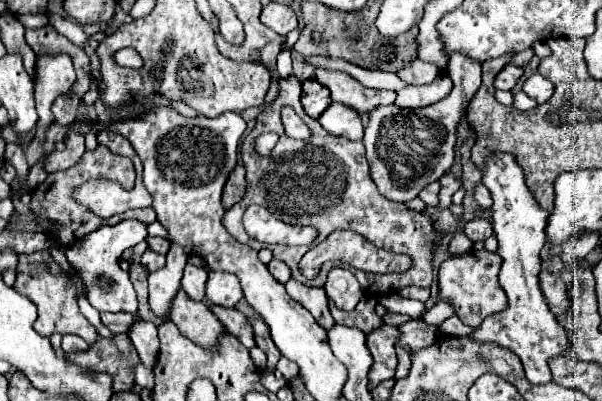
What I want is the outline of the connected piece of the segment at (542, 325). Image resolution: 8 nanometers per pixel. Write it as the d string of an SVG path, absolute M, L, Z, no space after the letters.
M494 154L486 160L484 186L492 194L492 224L494 236L498 238L498 254L502 256L500 270L500 286L508 296L508 308L494 316L488 316L470 336L468 340L476 340L480 344L494 342L508 350L512 350L526 370L526 378L532 384L546 384L552 380L552 372L548 368L548 360L562 356L570 346L566 338L566 330L558 324L554 314L550 312L546 300L542 302L536 296L542 296L538 286L540 274L540 250L544 248L546 234L544 226L548 220L548 212L542 210L530 190L524 184L524 174L520 166L516 166L514 156Z

